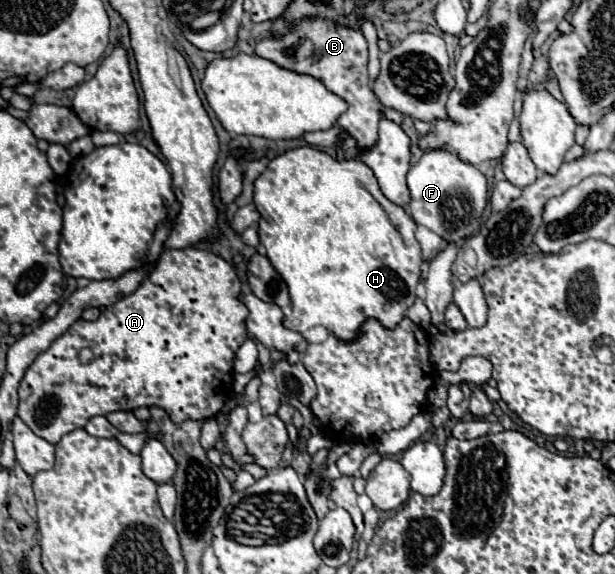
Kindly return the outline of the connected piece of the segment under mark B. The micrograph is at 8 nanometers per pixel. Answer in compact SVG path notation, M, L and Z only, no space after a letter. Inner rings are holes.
M303 21L303 25L299 25L295 33L287 33L283 41L275 41L273 37L269 37L257 43L257 55L263 59L271 59L277 65L283 65L285 69L313 75L319 81L323 81L327 89L331 89L335 95L343 97L349 103L349 109L339 117L337 125L345 127L359 141L361 149L369 149L377 143L379 121L383 117L395 123L403 121L403 115L395 109L383 107L369 87L367 39L363 37L361 31L337 25L335 21ZM353 59L365 59L365 61L353 61Z

